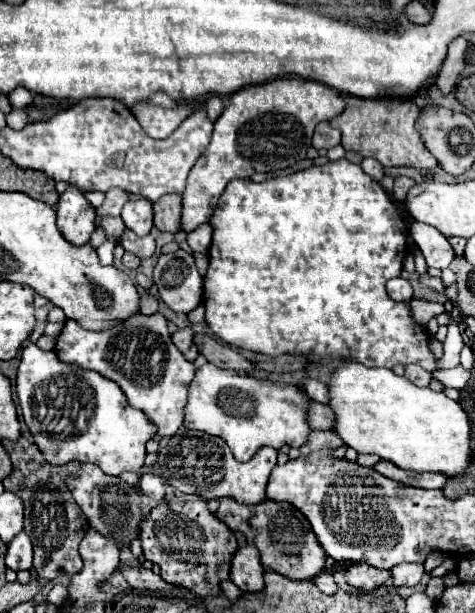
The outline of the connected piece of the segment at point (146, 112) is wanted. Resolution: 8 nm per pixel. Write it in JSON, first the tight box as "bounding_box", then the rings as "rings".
{"bounding_box":[130,100,194,138],"rings":[[[142,100],[142,102],[136,102],[130,110],[148,136],[168,138],[194,108],[192,106],[178,106],[174,110],[166,110],[162,106],[156,106],[152,102]]]}

